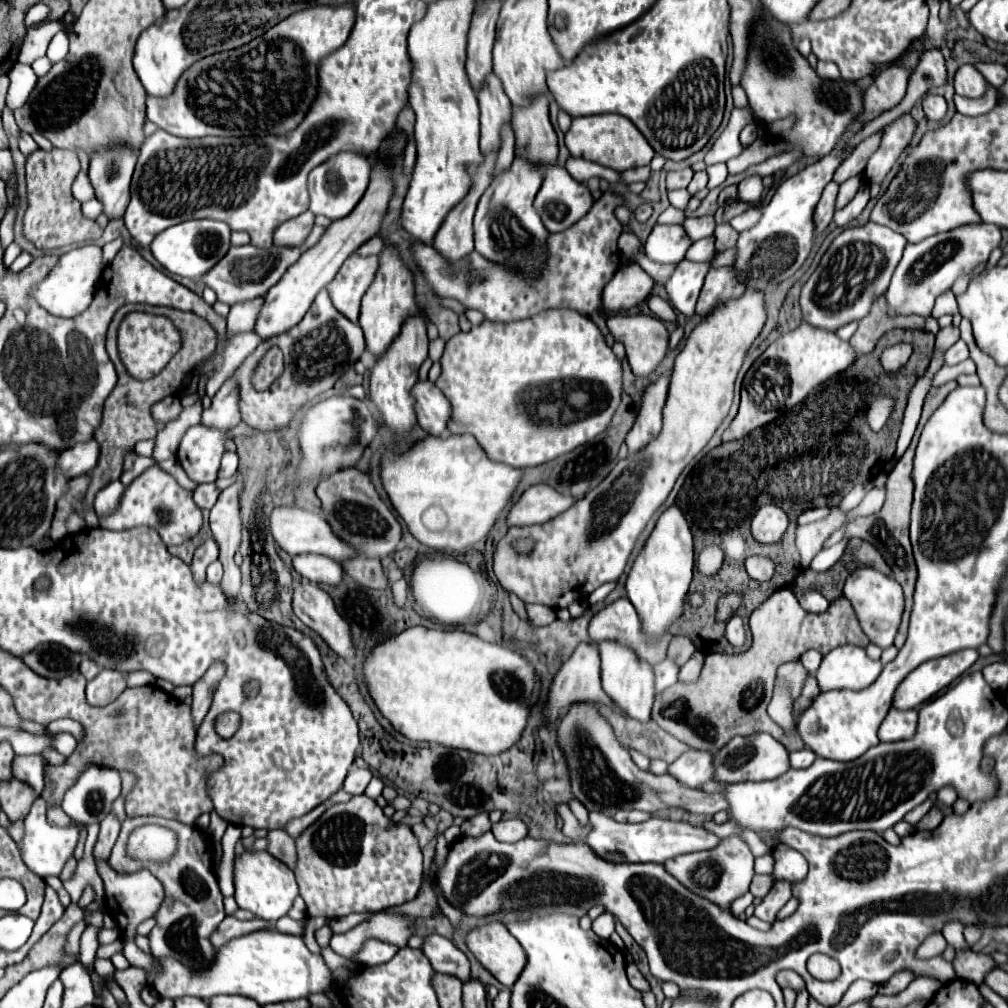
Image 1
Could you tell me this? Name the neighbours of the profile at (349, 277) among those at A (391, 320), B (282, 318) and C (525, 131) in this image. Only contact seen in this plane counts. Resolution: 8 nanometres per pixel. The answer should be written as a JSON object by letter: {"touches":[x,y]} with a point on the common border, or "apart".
{"A":{"touches":[367,288]},"B":{"touches":[340,268]},"C":"apart"}

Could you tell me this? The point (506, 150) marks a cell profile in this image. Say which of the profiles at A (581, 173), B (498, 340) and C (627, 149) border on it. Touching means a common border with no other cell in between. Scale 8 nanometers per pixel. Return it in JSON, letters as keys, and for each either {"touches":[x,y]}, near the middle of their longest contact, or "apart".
{"A":"apart","B":"apart","C":"apart"}

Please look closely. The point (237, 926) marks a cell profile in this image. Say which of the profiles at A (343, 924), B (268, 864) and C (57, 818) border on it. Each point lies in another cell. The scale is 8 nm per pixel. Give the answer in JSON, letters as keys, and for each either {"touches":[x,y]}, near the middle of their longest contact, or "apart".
{"A":"apart","B":{"touches":[265,919]},"C":"apart"}

